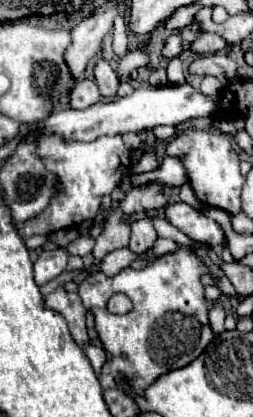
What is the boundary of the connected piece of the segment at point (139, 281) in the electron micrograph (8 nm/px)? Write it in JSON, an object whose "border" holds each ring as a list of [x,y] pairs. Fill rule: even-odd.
{"border":[[[181,246],[175,254],[157,256],[155,262],[143,270],[125,268],[115,276],[95,272],[79,284],[79,296],[85,308],[95,314],[99,340],[109,354],[109,362],[105,362],[99,376],[103,388],[115,388],[127,382],[137,396],[143,396],[145,388],[157,378],[171,370],[185,368],[207,348],[213,340],[213,330],[207,320],[203,284],[199,282],[199,276],[207,272],[209,268],[199,256],[189,252],[187,246]],[[117,292],[131,298],[131,312],[121,316],[107,312],[107,300]]]}

